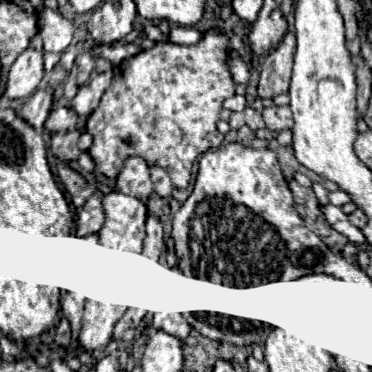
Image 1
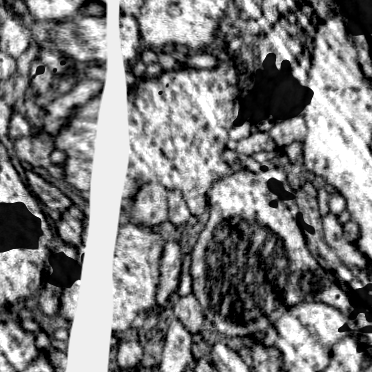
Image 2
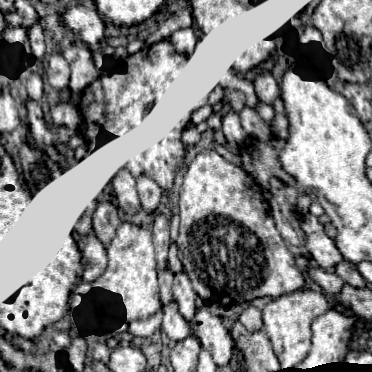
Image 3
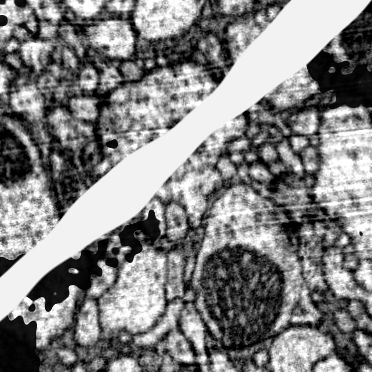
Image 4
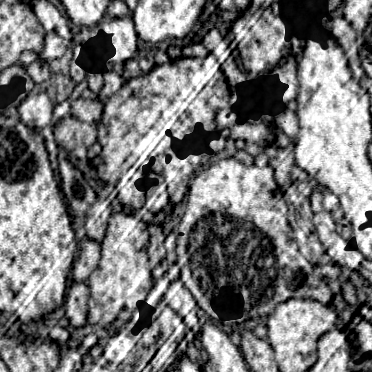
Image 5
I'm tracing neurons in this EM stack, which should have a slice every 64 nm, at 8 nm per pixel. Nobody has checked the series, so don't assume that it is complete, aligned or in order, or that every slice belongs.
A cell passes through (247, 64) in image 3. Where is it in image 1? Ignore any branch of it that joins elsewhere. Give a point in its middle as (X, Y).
(267, 32)

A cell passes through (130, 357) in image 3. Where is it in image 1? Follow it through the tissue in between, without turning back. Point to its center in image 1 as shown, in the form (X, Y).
(107, 369)

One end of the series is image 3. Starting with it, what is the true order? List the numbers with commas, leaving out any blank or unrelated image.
3, 4, 5, 2, 1

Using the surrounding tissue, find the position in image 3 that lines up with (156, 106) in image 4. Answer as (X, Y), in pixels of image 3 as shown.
(130, 93)

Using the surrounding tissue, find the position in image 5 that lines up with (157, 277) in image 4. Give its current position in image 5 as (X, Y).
(142, 246)

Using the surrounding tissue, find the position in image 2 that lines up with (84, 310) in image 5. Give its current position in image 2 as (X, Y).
(61, 303)

